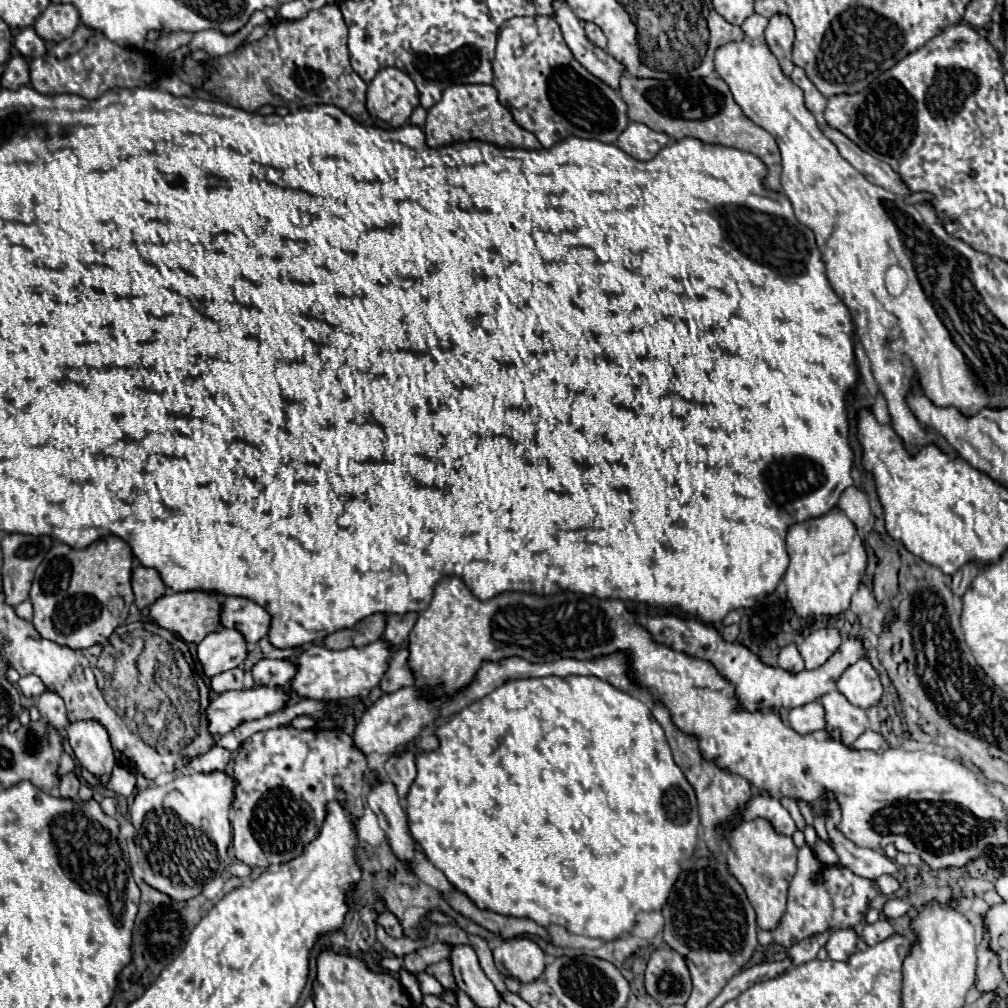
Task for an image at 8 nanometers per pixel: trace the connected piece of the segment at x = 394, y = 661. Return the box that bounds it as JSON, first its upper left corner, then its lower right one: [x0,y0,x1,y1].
[379,646,415,692]

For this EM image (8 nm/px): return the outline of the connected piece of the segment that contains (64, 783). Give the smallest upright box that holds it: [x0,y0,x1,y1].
[59,772,79,798]

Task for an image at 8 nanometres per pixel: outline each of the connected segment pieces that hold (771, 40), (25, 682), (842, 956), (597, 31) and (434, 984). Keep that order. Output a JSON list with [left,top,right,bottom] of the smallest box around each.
[[765,14,795,76],[17,674,45,698],[825,928,857,960],[585,22,607,48],[417,974,443,996]]

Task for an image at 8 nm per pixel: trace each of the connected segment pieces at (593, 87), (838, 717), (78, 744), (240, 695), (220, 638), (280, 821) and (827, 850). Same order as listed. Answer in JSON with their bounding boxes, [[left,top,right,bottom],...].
[[493,16,627,148],[819,690,865,744],[65,720,117,780],[207,686,289,736],[197,628,247,676],[231,726,369,868],[813,838,839,864]]

